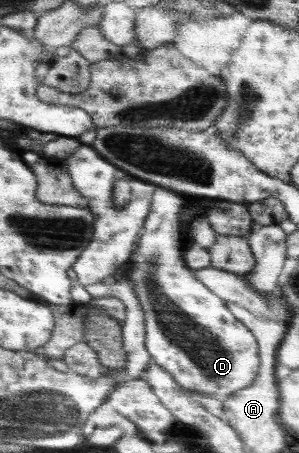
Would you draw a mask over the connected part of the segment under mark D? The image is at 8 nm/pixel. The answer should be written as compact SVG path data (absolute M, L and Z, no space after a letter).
M158 185L151 197L150 213L144 220L142 231L136 240L132 261L125 277L138 297L140 309L144 313L144 329L146 329L145 346L152 362L162 369L166 369L184 389L198 391L212 395L214 399L224 401L232 393L249 387L258 375L258 349L254 334L238 321L234 314L226 307L225 301L212 293L201 281L195 278L183 259L185 246L182 233L180 212L186 209L186 195L172 191L168 187Z

